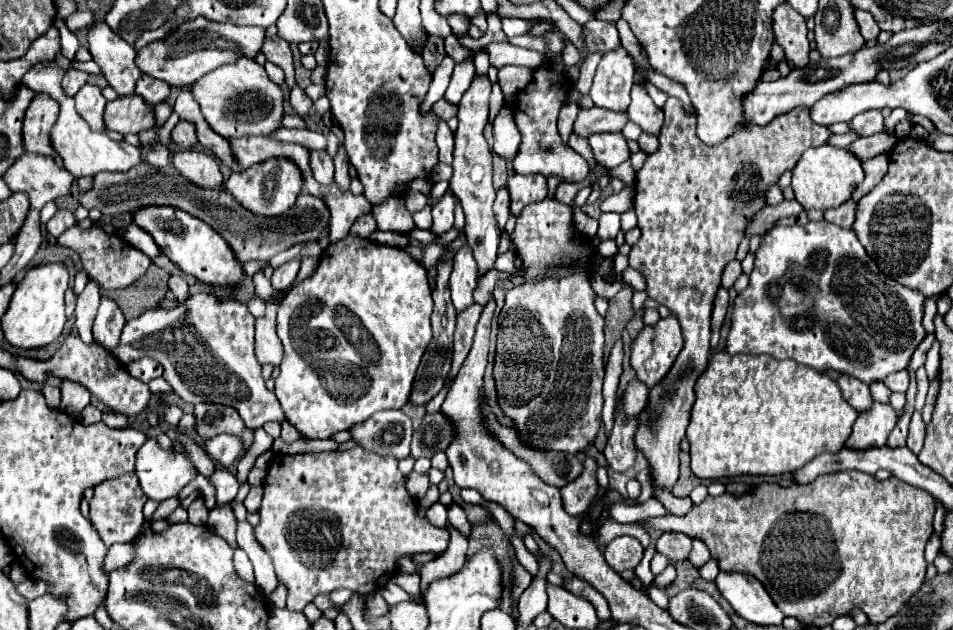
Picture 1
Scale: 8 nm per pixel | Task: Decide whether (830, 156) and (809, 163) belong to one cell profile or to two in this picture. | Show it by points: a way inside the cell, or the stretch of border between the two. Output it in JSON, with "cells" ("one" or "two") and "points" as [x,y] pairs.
{"cells":"one","points":[[820,158]]}

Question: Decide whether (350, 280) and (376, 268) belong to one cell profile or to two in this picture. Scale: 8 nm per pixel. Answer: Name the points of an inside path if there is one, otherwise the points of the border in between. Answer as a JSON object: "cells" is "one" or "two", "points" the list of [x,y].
{"cells":"one","points":[[364,276]]}

